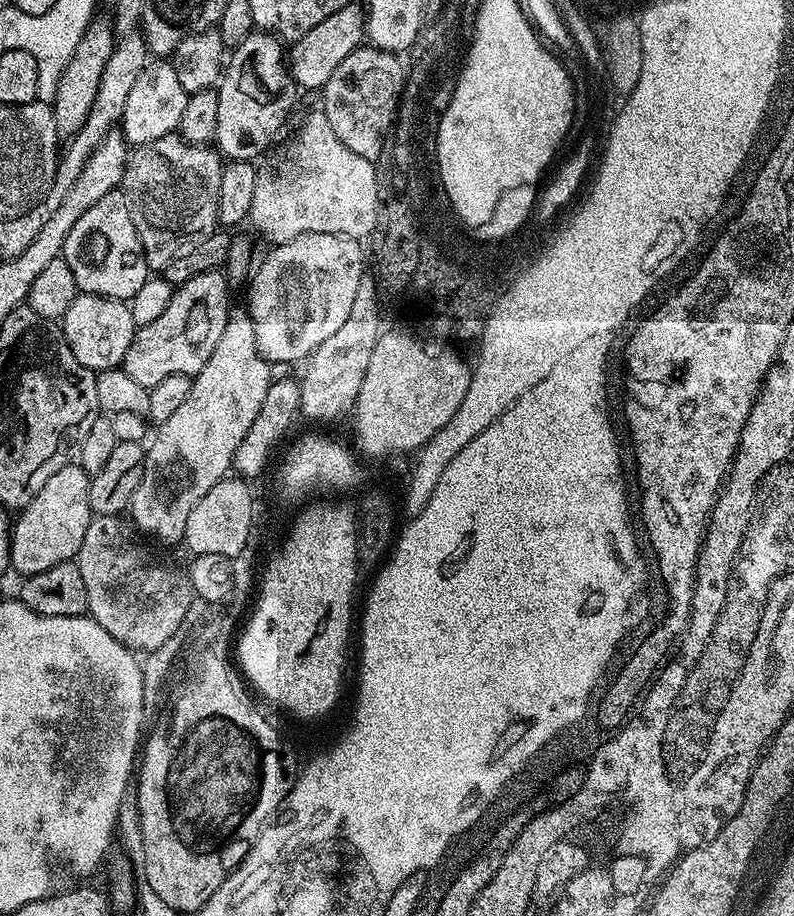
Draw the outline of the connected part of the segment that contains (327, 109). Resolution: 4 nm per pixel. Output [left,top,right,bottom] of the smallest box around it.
[322,46,405,161]

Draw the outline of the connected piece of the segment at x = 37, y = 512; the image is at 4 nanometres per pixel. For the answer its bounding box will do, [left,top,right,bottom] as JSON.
[8,462,93,577]

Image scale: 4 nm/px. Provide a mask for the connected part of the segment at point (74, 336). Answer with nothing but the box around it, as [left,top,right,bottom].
[62,294,137,373]

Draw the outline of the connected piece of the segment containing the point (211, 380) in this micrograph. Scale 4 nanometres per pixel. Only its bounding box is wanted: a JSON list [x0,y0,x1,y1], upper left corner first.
[130,307,274,545]

